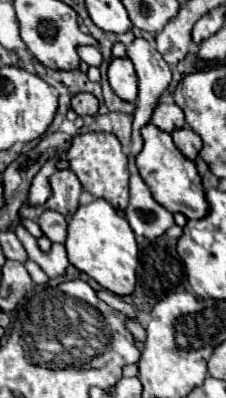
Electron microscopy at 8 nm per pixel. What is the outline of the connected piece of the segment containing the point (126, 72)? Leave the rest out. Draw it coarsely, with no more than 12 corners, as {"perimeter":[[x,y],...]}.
{"perimeter":[[111,58],[107,78],[113,92],[135,102],[137,82],[129,58]]}

